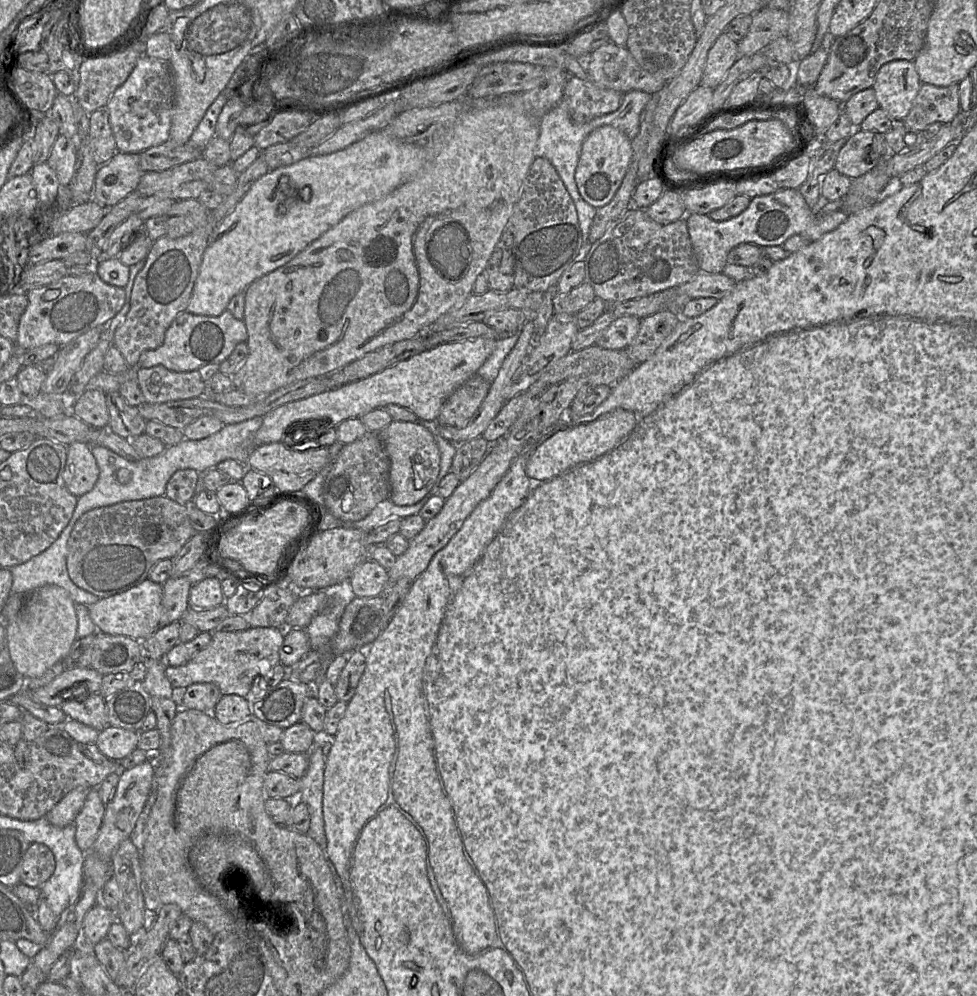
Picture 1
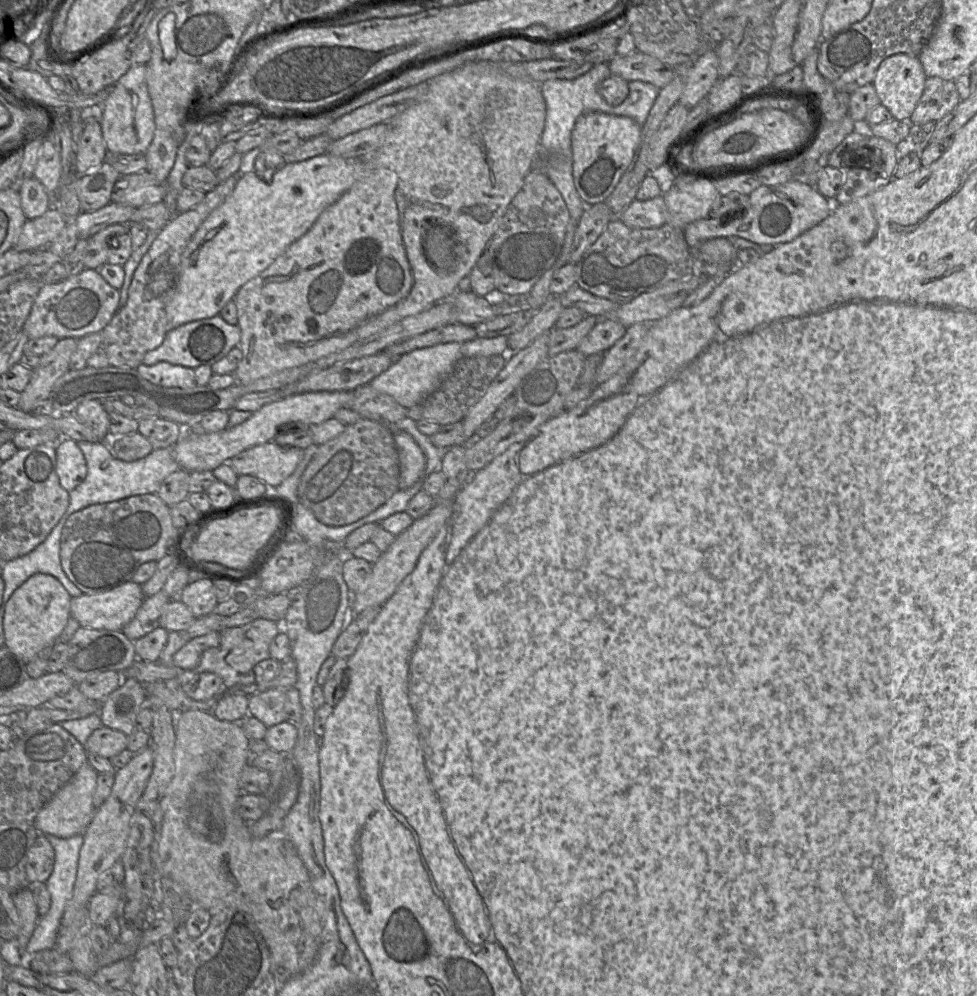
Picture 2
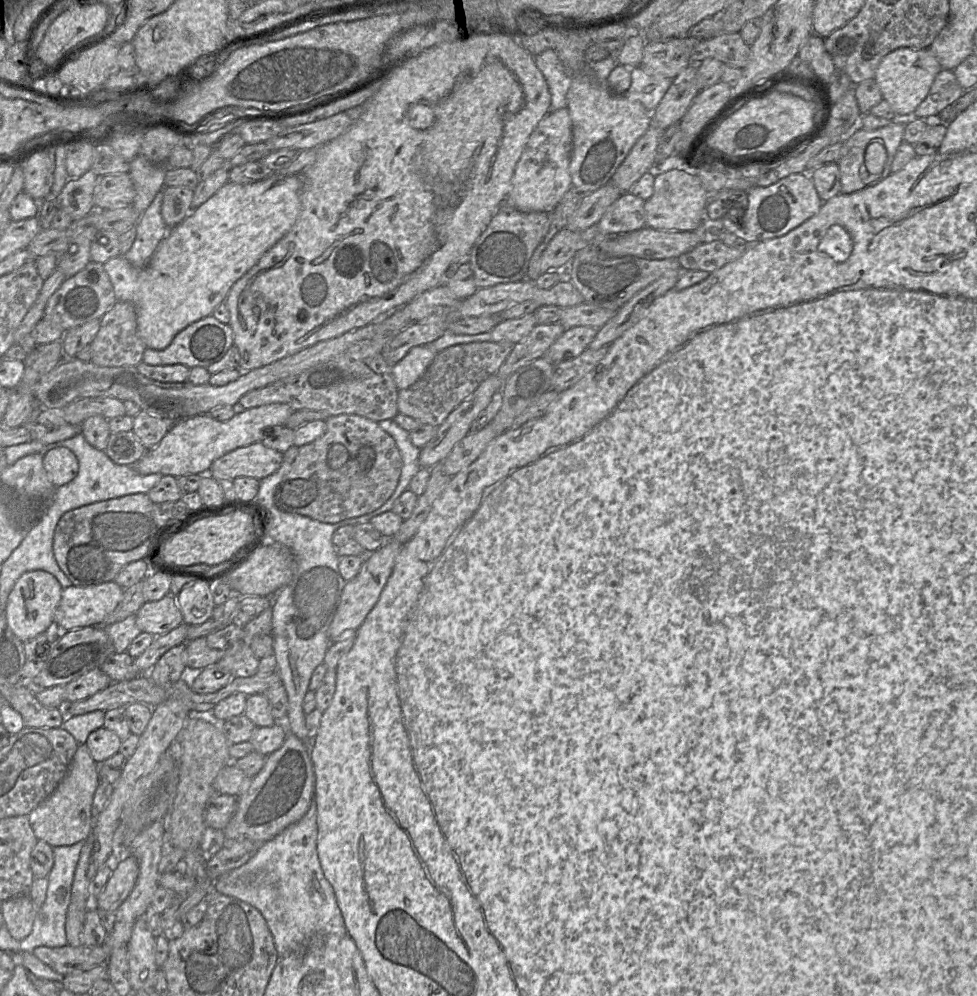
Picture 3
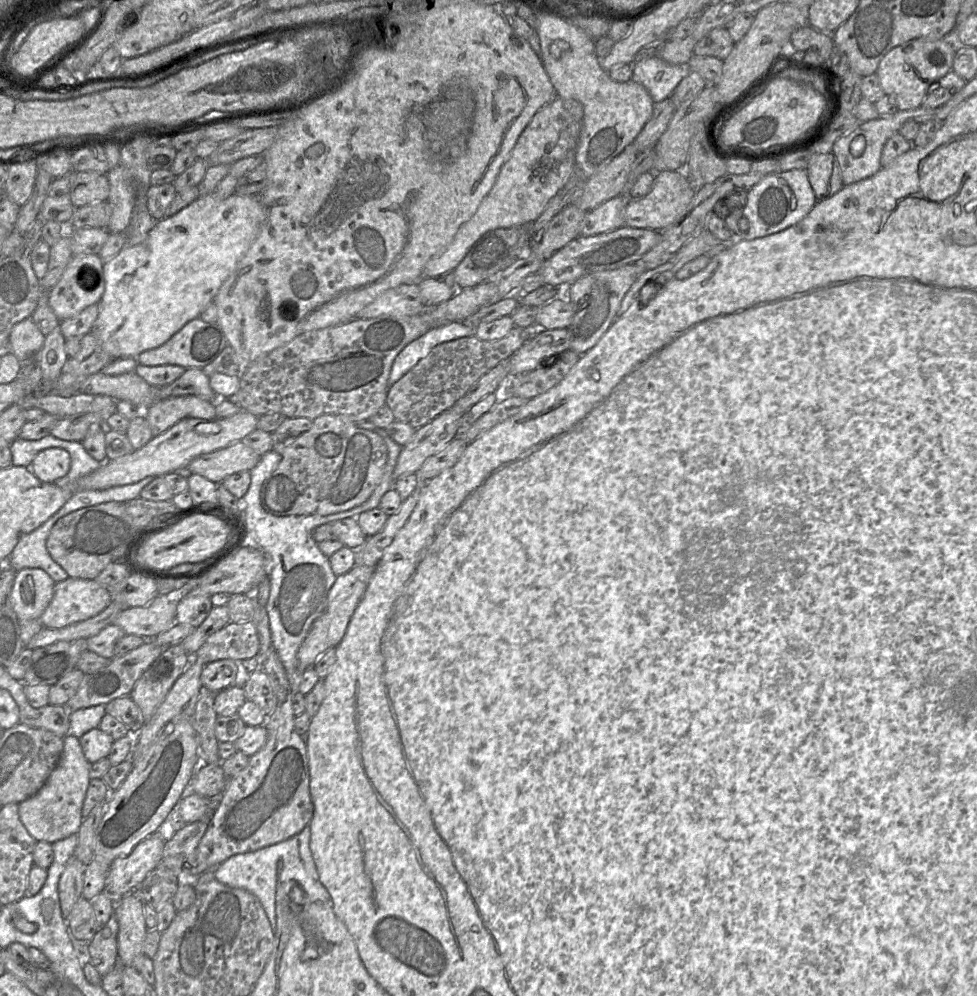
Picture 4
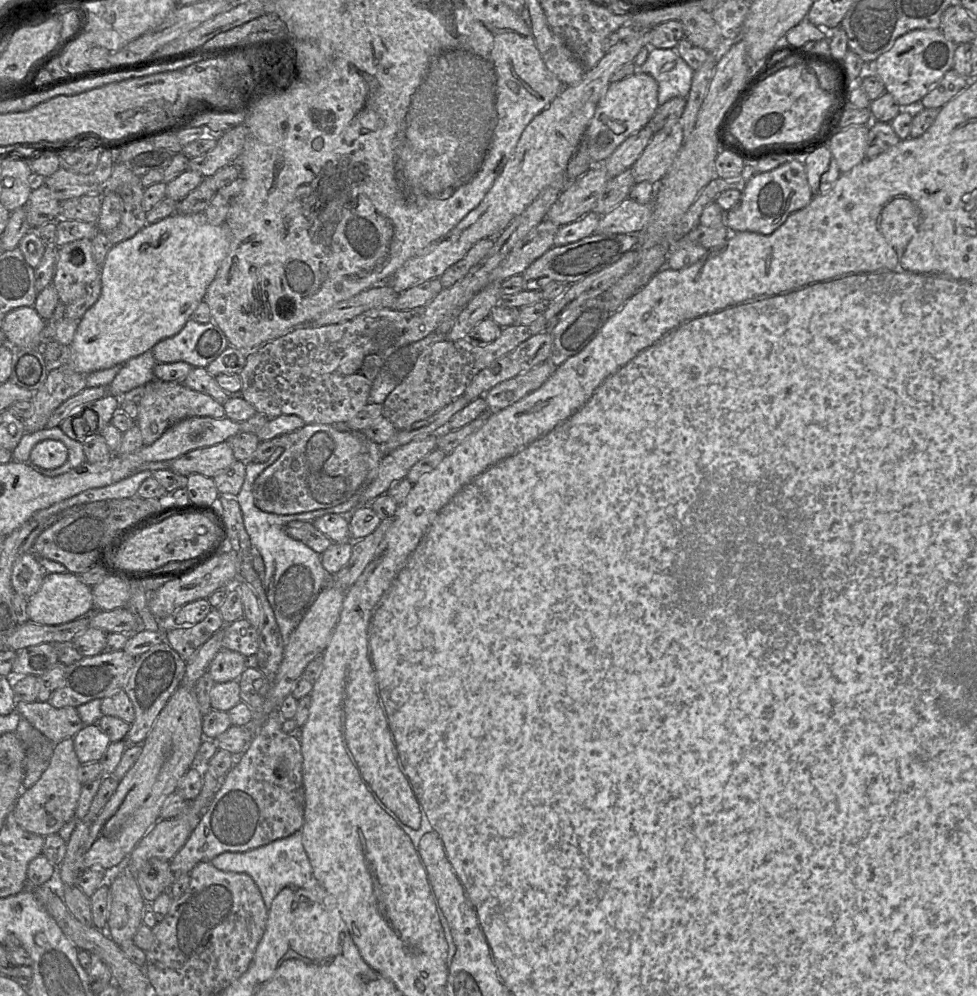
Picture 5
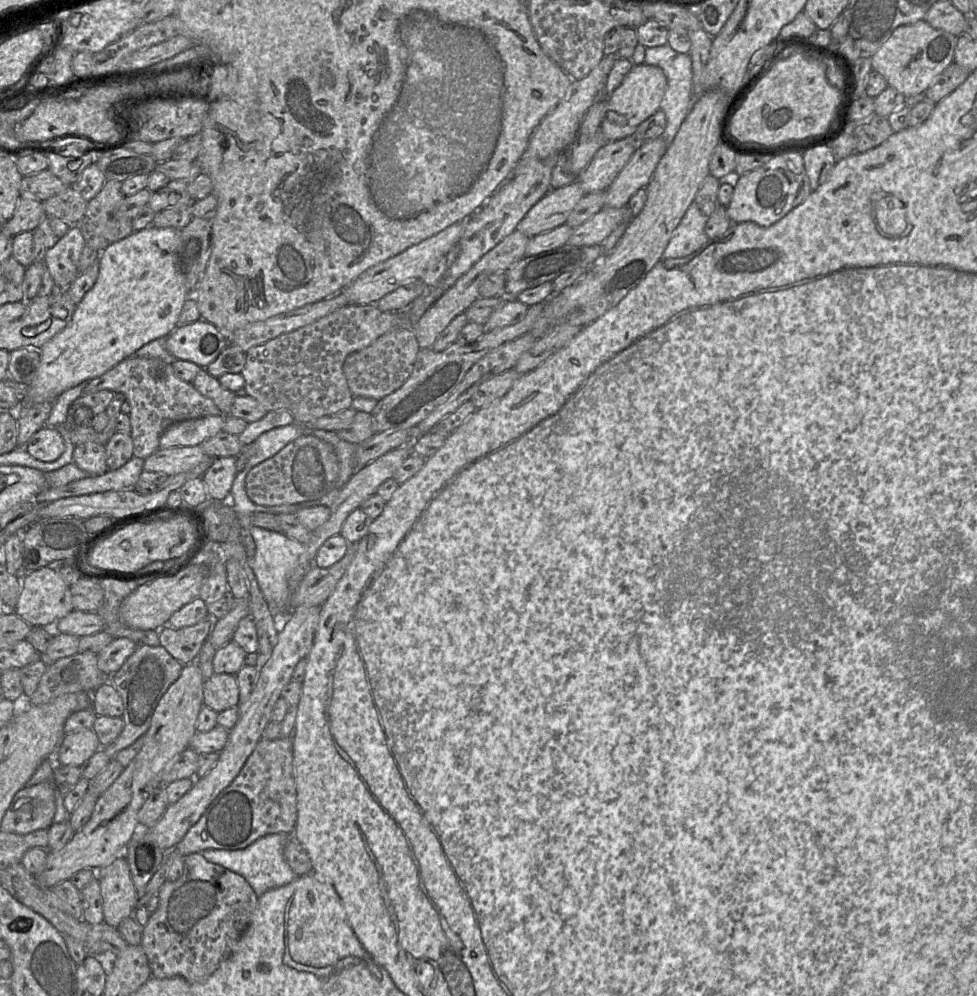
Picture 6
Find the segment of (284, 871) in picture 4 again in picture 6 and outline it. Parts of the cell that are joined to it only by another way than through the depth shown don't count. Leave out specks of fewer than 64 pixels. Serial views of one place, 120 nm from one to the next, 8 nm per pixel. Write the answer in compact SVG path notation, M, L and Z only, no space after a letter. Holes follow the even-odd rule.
M268 834L244 849L207 849L202 851L201 854L207 861L219 864L243 876L259 897L266 891L287 885L298 877L287 864L283 855L284 846L289 836L287 834Z

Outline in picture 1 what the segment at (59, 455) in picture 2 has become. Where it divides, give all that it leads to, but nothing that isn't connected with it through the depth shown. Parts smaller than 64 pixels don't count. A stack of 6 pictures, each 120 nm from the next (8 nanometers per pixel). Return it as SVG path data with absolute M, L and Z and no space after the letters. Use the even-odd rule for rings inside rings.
M82 442L67 446L63 479L67 490L77 498L91 491L99 478L99 468L90 447Z

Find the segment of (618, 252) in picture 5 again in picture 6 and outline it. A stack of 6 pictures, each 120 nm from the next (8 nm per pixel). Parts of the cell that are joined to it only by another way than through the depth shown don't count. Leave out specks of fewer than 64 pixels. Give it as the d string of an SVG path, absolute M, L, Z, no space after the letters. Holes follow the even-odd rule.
M565 244L540 254L525 256L513 264L506 272L506 283L500 299L503 301L516 300L517 296L524 290L536 287L545 282L554 281L564 272L575 269L589 269L604 254L601 245L595 246L573 246Z

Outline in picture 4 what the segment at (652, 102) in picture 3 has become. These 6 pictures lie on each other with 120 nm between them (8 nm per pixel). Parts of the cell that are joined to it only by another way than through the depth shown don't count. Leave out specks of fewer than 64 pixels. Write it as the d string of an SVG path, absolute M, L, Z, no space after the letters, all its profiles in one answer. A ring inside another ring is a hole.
M656 53L633 63L632 81L643 85L654 103L669 98L689 73L687 65L672 65Z

